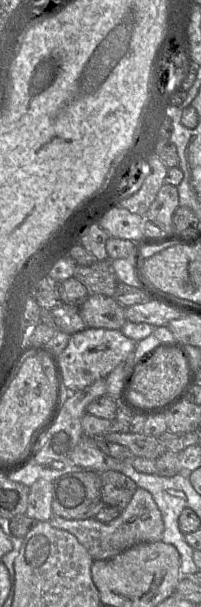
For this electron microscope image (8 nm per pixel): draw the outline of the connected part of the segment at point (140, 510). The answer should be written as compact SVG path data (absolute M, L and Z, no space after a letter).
M140 487L136 489L121 514L110 522L103 523L96 518L68 520L53 515L49 523L74 535L93 560L110 559L138 543L160 541L164 531L161 512L151 493Z

